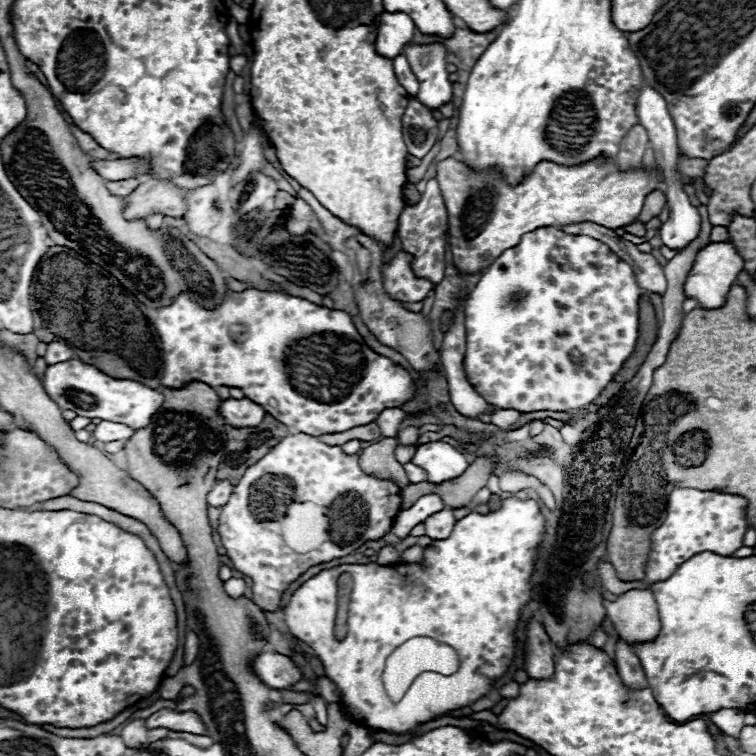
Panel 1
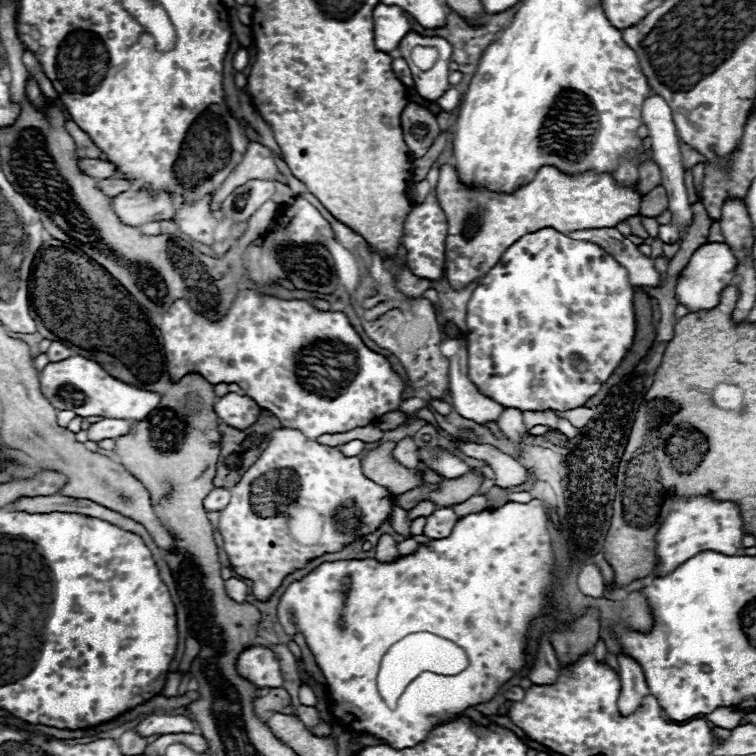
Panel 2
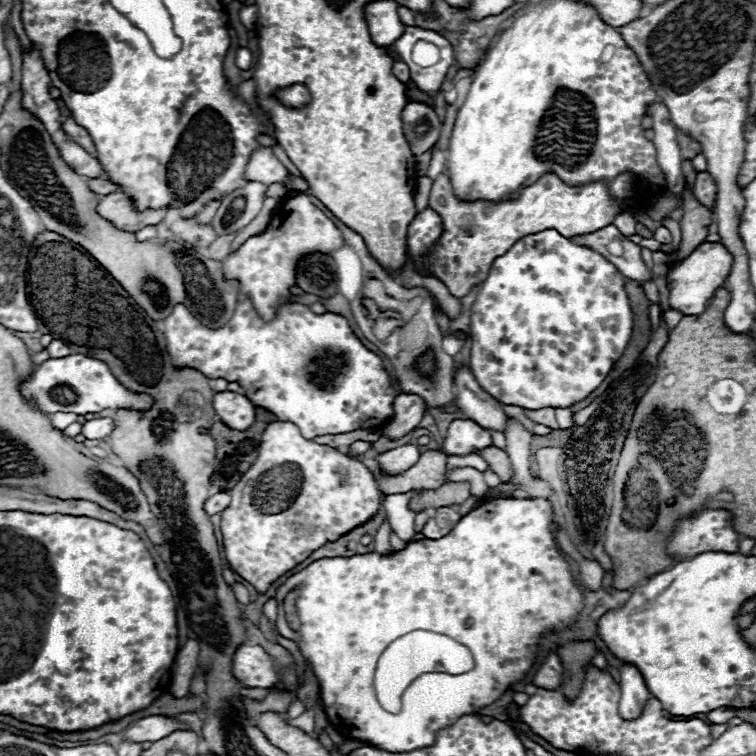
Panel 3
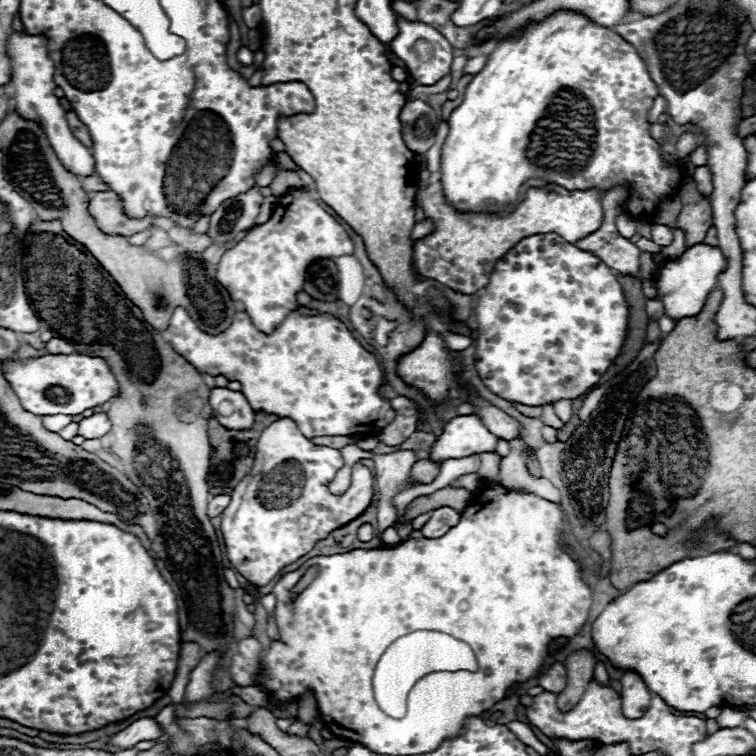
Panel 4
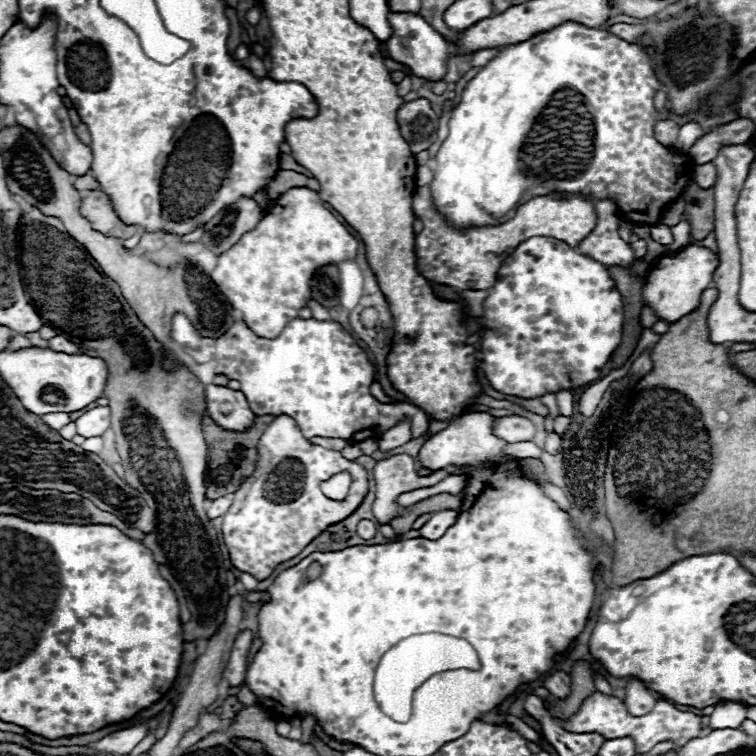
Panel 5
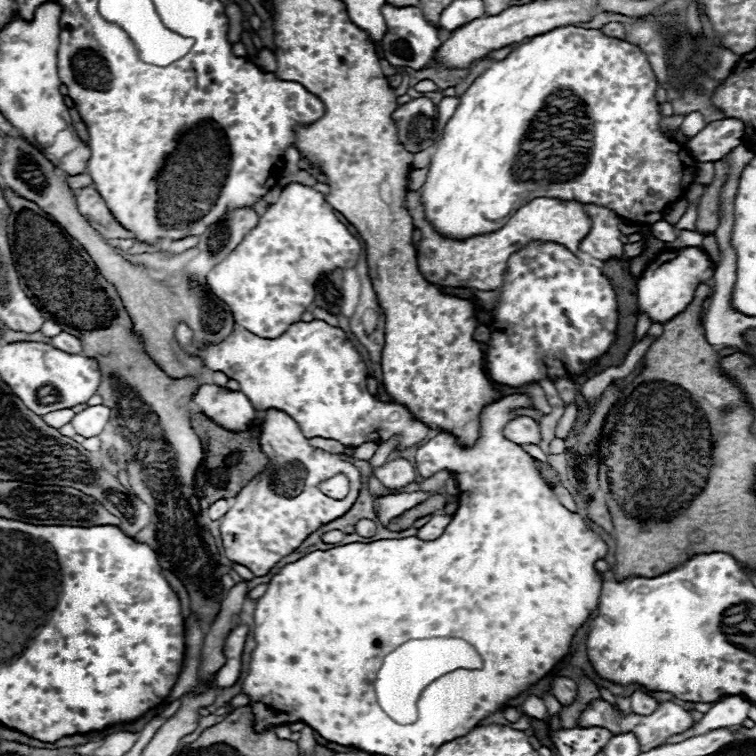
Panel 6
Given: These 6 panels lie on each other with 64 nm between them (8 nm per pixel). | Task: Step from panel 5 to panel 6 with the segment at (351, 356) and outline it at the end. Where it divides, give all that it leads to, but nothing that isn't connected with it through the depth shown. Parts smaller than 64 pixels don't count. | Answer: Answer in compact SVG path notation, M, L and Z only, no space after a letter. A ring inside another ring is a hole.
M324 320L296 322L282 336L278 336L278 340L266 340L256 334L250 334L248 330L232 332L220 344L208 344L202 350L196 350L190 346L192 332L186 324L178 326L176 336L178 336L178 342L186 350L196 352L210 370L224 372L228 378L236 380L240 384L240 392L246 394L246 398L254 404L256 412L262 412L266 408L282 408L284 412L290 412L290 416L298 420L298 426L306 438L320 436L328 440L338 440L346 448L358 448L366 442L382 444L392 436L400 436L400 444L396 446L396 450L406 450L410 446L422 444L422 440L428 434L428 428L412 420L410 412L404 406L380 402L366 390L366 372L368 372L366 364L362 362L352 342L346 338L344 330L334 328L326 324Z

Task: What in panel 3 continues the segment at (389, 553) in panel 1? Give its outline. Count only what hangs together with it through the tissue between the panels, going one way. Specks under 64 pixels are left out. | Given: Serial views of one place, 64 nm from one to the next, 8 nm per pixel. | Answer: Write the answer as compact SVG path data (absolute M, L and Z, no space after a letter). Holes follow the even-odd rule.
M384 518L378 534L374 536L374 542L376 542L376 552L380 552L380 554L392 552L392 546L390 546L390 522L388 522L388 518Z

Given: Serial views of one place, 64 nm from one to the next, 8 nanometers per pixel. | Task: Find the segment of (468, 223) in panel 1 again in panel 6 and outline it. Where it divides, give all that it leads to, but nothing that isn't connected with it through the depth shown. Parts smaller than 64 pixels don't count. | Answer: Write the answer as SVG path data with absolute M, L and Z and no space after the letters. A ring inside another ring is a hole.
M420 190L406 194L406 208L414 220L414 226L422 232L422 242L418 246L418 268L430 284L452 286L452 288L476 288L476 290L496 290L504 282L504 272L508 268L508 258L530 242L554 242L562 244L566 250L578 250L578 242L590 230L590 218L586 216L584 204L574 200L556 198L534 198L526 206L518 208L516 214L496 232L472 236L466 240L448 240L436 234L436 230L424 220L424 210L420 204Z

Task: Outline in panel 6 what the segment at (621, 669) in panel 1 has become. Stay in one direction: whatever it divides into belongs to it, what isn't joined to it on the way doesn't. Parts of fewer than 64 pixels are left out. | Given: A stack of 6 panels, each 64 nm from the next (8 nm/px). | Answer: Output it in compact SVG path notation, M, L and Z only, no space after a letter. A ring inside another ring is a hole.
M636 690L636 692L630 696L630 702L632 702L634 714L642 714L642 716L648 716L648 714L652 714L652 712L658 708L658 702L656 702L652 696L644 694L642 690Z

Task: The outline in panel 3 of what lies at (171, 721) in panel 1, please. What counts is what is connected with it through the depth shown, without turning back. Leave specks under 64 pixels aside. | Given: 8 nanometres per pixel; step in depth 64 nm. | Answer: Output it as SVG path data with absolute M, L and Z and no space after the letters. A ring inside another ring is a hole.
M148 716L148 718L142 718L142 720L136 720L134 724L130 724L124 734L122 734L122 740L128 740L128 742L156 742L164 736L168 736L170 732L174 732L176 728L182 728L186 730L186 726L182 722L176 722L176 720L170 720L170 718L164 718L164 716Z

